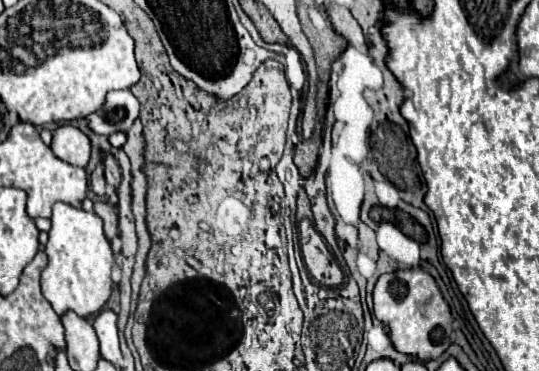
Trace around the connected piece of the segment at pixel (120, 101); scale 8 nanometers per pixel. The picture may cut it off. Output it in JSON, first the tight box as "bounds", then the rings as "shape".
{"bounds":[86,90,140,134],"shape":[[[112,90],[106,94],[104,106],[86,116],[88,128],[96,134],[114,134],[114,132],[126,132],[130,130],[132,122],[138,118],[140,104],[136,96],[130,90]]]}

